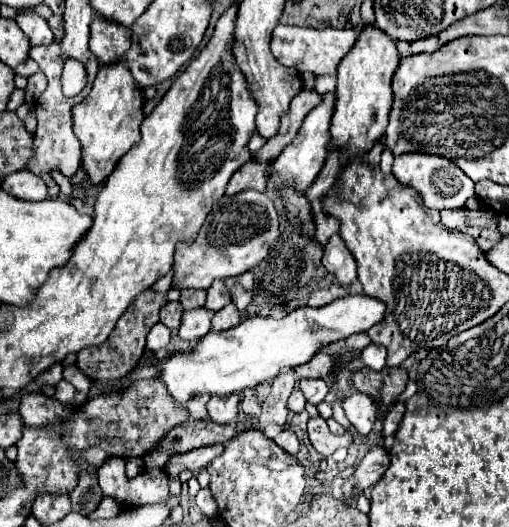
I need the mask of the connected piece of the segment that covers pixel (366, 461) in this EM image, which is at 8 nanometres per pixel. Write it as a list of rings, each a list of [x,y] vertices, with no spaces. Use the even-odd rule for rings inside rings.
[[[373,446],[373,448],[365,454],[365,458],[359,462],[355,474],[343,484],[343,494],[345,494],[345,498],[351,502],[355,488],[365,490],[365,488],[373,486],[373,484],[387,472],[389,464],[391,464],[389,452],[387,452],[383,446]]]

